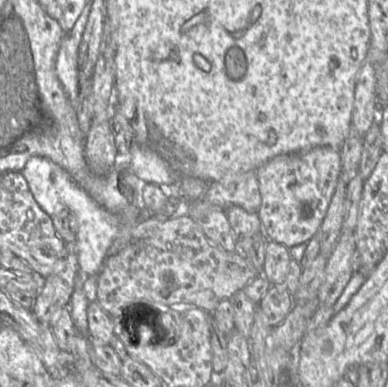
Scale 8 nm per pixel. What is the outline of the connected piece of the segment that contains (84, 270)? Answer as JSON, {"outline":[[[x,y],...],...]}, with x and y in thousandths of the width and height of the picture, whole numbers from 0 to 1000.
{"outline":[[[80,406],[52,447],[67,465],[88,517],[129,563],[147,553],[175,550],[180,589],[196,597],[193,649],[206,703],[214,713],[253,711],[276,651],[309,594],[307,561],[247,525],[191,470],[168,437],[121,408]]]}

